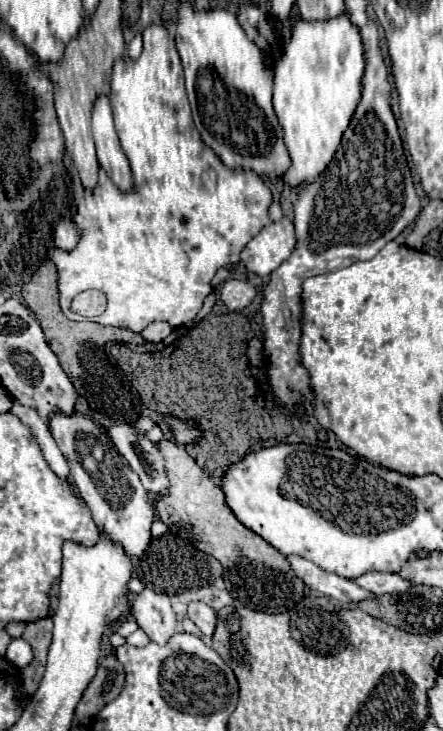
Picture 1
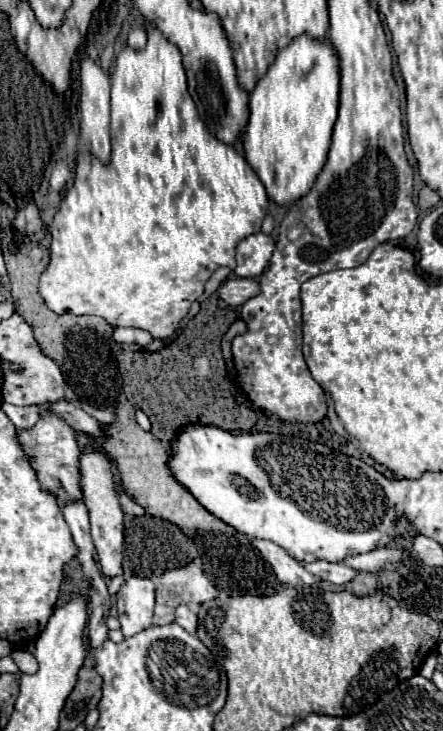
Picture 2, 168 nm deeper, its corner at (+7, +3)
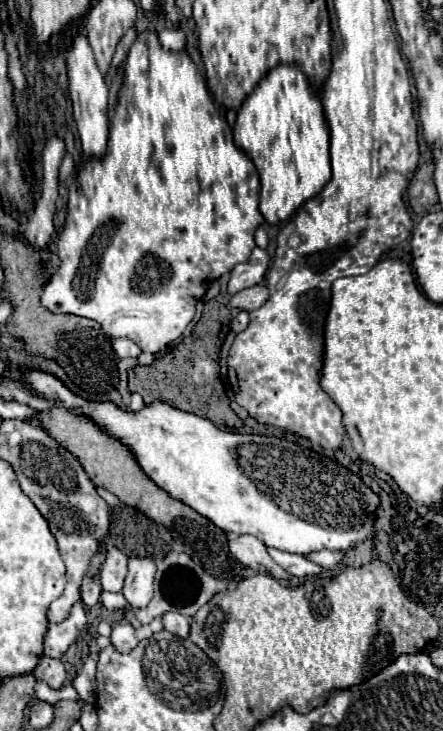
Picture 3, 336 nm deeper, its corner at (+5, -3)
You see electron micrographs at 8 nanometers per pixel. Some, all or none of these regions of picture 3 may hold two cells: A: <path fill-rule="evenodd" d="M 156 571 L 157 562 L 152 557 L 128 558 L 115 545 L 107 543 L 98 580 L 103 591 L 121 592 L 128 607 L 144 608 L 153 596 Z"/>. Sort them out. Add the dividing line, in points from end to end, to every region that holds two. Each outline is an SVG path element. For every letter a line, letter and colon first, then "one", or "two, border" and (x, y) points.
A: two, border (128, 558), (126, 575), (121, 592)

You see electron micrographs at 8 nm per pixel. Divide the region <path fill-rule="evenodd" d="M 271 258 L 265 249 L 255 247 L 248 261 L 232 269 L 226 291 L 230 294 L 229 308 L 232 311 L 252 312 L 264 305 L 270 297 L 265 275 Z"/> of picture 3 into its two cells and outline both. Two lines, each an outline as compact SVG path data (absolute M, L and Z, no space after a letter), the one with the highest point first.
M255 247L248 261L240 263L232 269L230 281L228 281L226 291L231 295L236 295L243 289L254 287L254 285L265 283L265 275L271 264L271 258L265 249Z
M266 283L254 285L254 287L243 289L236 293L236 295L231 295L229 308L234 312L252 312L255 309L259 309L261 305L264 305L269 297L270 290L268 290Z

